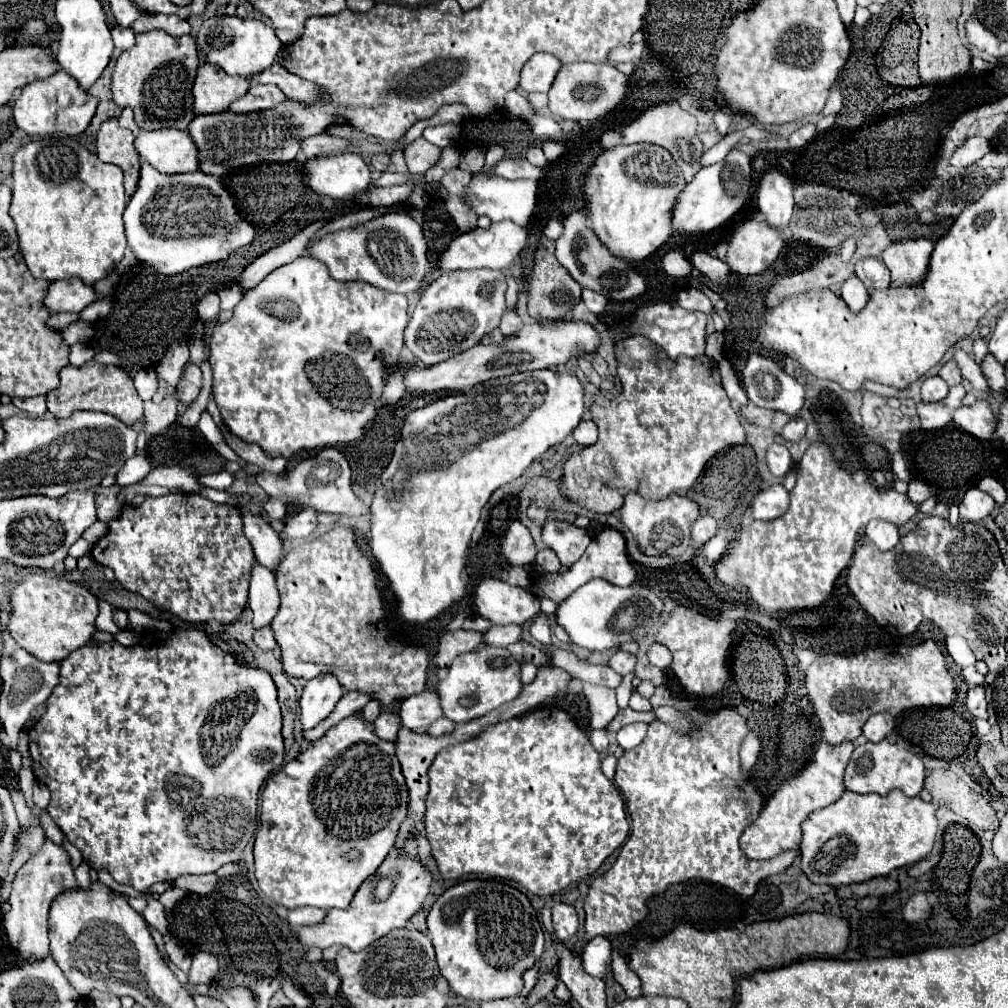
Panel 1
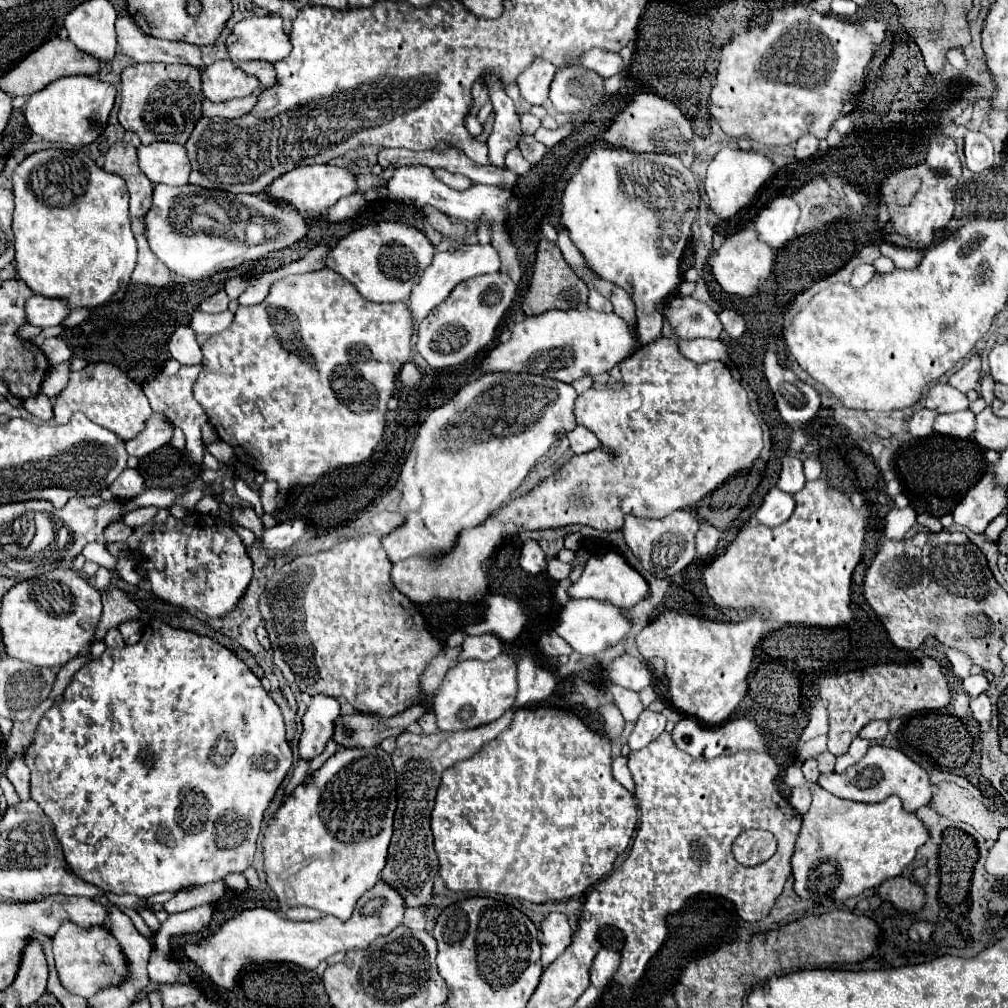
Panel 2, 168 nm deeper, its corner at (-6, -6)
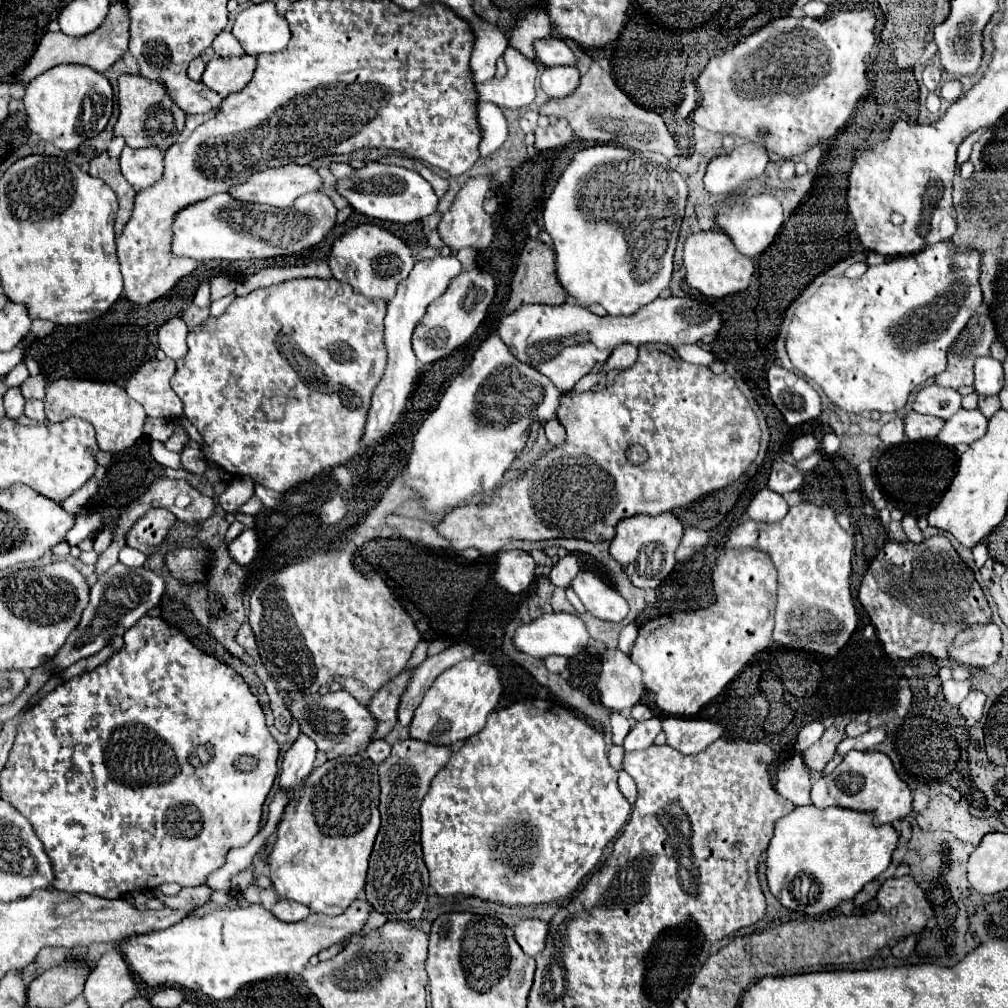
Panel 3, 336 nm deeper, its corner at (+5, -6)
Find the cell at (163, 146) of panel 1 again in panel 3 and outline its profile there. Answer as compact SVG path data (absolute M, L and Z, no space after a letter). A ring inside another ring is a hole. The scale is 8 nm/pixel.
M124 147L120 155L120 167L126 181L130 181L138 191L142 191L158 183L164 175L164 153L154 147Z

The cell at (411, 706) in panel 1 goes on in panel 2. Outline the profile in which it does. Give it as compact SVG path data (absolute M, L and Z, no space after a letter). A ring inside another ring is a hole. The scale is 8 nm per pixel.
M415 705L387 719L379 719L373 711L355 711L335 719L333 741L341 747L379 747L379 739L397 737L425 713L425 707Z

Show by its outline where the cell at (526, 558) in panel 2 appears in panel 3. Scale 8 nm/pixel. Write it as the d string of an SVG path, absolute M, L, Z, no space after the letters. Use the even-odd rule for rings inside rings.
M520 549L502 551L498 557L498 569L496 569L496 583L506 589L508 593L520 593L524 591L532 579L534 579L536 563L534 559Z

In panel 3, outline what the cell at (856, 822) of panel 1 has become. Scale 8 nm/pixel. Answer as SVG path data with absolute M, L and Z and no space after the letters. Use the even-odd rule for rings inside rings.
M816 805L796 807L788 817L782 817L776 823L774 837L766 851L768 865L768 885L774 897L792 911L802 911L806 915L822 915L826 909L834 909L846 899L854 899L854 895L870 881L874 881L880 873L884 873L892 861L892 853L898 845L896 829L888 825L874 825L872 813L860 813L844 807L826 807L820 809Z

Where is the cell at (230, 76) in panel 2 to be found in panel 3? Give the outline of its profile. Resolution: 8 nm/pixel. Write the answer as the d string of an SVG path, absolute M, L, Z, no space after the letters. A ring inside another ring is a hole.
M252 55L240 59L218 57L206 65L206 71L202 73L202 83L208 89L220 93L222 97L228 97L232 93L242 91L248 85L254 69L256 69L256 57Z

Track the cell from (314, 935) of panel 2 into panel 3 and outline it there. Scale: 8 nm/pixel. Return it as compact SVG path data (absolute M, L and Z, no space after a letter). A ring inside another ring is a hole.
M356 899L342 915L324 917L312 913L298 923L276 919L262 905L220 909L204 917L186 917L180 923L124 941L118 949L130 969L150 987L178 985L198 989L212 999L228 999L242 985L270 979L284 973L302 973L312 955L344 943L352 935L362 935L374 907Z

